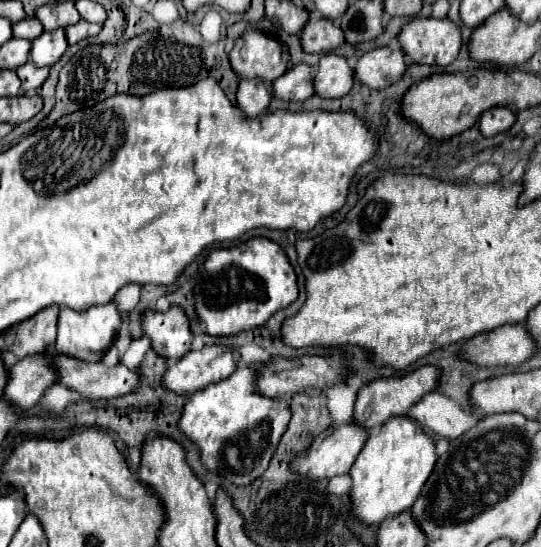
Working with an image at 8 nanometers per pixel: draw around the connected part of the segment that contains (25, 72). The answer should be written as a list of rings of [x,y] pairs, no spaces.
[[[32,61],[18,67],[18,77],[22,79],[22,91],[36,91],[48,79],[48,67],[36,67]]]

